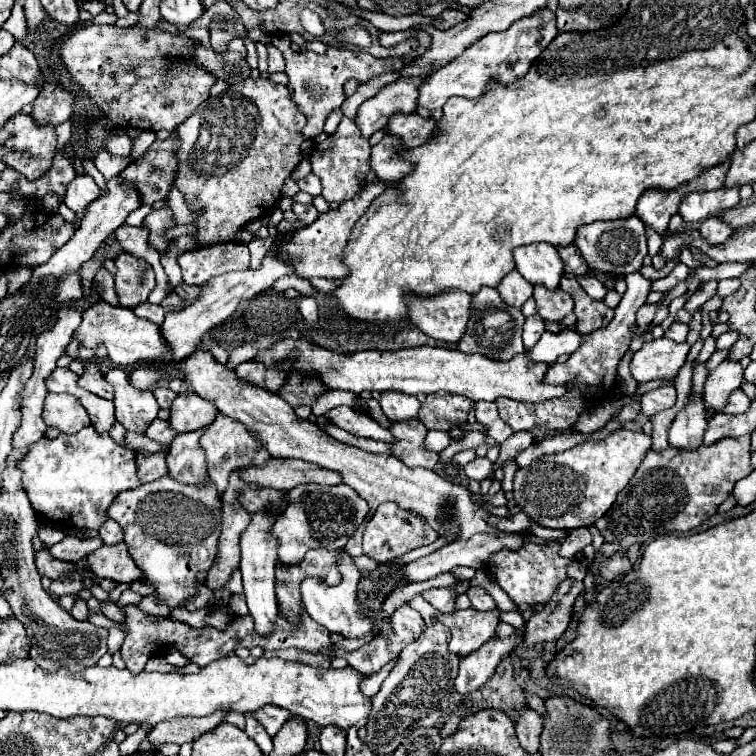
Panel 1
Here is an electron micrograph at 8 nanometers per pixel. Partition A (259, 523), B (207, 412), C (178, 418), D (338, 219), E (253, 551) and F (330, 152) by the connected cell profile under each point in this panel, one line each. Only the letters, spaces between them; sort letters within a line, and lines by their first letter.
A E
B C
D
F

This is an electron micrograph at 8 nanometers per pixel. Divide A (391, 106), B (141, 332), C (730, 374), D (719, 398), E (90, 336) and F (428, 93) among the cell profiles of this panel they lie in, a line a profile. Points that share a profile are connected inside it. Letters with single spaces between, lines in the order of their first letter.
A
B E
C D
F

